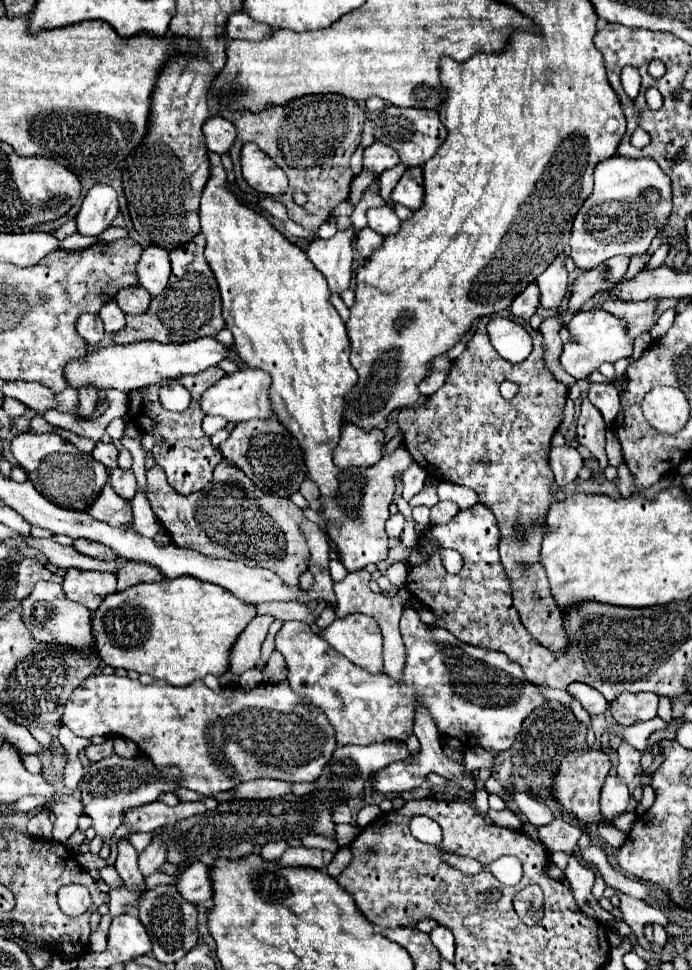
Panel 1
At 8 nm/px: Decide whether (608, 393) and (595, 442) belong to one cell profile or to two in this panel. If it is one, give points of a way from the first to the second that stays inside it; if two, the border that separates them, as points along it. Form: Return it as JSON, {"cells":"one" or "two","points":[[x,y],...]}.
{"cells":"two","points":[[588,397],[589,401],[591,401],[591,403],[593,403],[593,405],[595,405],[595,407],[599,409],[599,411],[601,411],[609,427]]}

